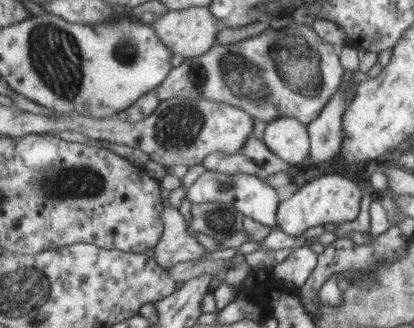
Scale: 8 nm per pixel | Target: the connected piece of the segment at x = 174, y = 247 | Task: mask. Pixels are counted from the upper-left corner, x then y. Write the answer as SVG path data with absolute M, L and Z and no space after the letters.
M170 206L163 213L165 232L154 248L157 264L170 269L176 264L202 259L208 252L189 231L185 218Z

